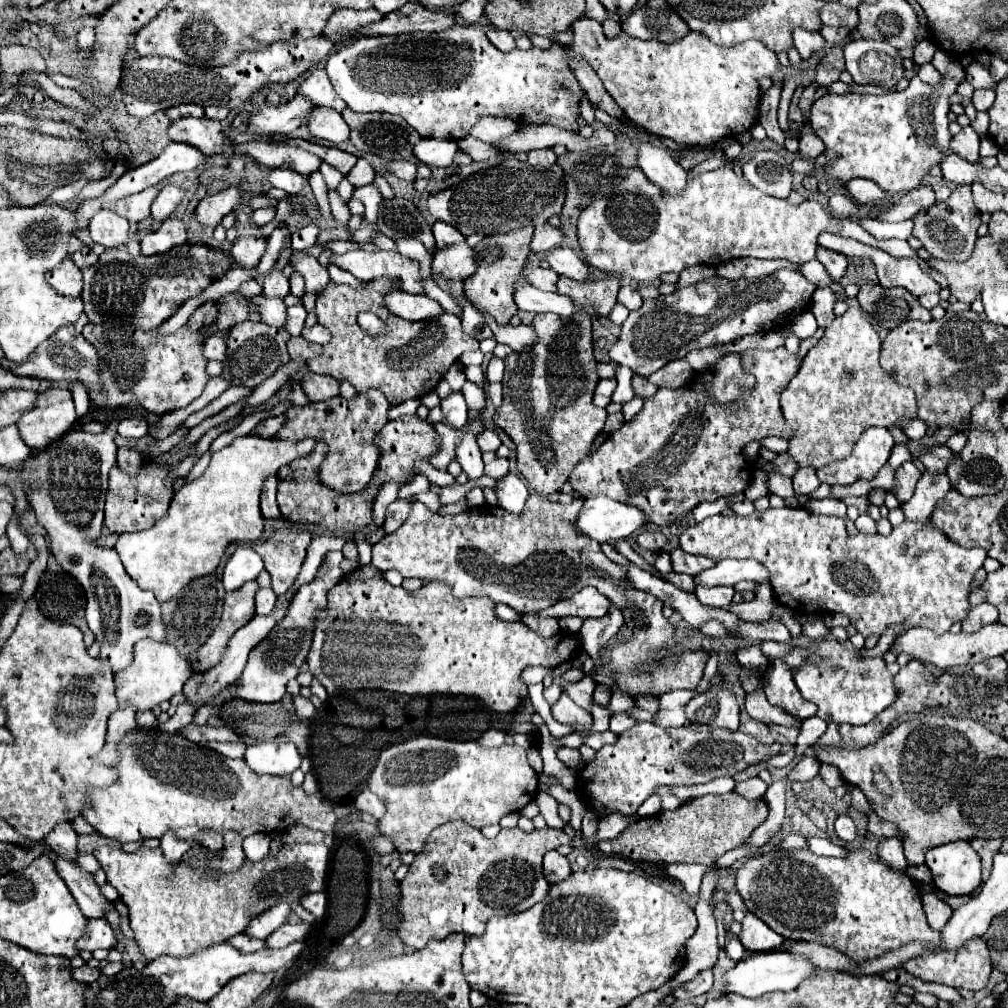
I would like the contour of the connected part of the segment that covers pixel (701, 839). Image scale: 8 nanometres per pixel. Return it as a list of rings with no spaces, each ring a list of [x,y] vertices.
[[[736,791],[724,795],[696,797],[676,811],[660,811],[652,817],[642,817],[622,831],[616,839],[600,841],[598,849],[604,855],[622,855],[634,861],[650,863],[700,863],[712,867],[726,851],[740,847],[750,833],[768,817],[764,799],[744,799]]]

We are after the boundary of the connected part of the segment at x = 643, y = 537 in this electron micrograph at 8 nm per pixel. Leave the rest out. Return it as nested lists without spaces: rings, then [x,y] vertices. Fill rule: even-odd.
[[[644,531],[636,537],[636,541],[640,543],[640,547],[650,551],[660,551],[668,543],[668,539],[660,531]]]

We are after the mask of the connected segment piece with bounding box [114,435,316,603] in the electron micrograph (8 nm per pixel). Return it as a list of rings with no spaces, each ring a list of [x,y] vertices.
[[[256,435],[234,439],[232,445],[212,455],[202,477],[186,483],[174,493],[166,519],[160,519],[152,529],[118,537],[114,549],[126,573],[130,573],[142,589],[150,589],[160,603],[178,595],[192,579],[214,573],[230,543],[252,543],[262,539],[264,517],[260,513],[260,493],[264,481],[290,461],[306,457],[314,445],[314,439],[298,443],[276,437],[262,439]]]

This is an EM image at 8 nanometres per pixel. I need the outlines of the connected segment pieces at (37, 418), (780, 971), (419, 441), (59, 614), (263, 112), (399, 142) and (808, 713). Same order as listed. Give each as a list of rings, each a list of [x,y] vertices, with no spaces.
[[[62,401],[48,405],[44,409],[34,407],[26,411],[16,423],[24,443],[36,451],[42,451],[48,443],[62,437],[76,421],[76,411],[72,401]]]
[[[770,951],[770,953],[752,953],[736,963],[734,969],[722,975],[724,993],[738,993],[742,997],[760,997],[770,991],[790,991],[800,985],[810,973],[814,973],[814,965],[800,955],[792,955],[788,951]]]
[[[404,415],[396,421],[388,421],[382,427],[382,431],[376,435],[374,441],[380,447],[378,465],[374,471],[374,479],[376,479],[378,487],[382,487],[384,483],[392,483],[392,481],[398,485],[410,483],[418,475],[414,463],[428,461],[432,455],[436,455],[440,451],[440,437],[438,437],[436,429],[432,427],[432,423],[428,423],[428,419],[420,419],[416,415]]]
[[[66,573],[56,575],[52,581],[40,585],[34,593],[34,599],[38,601],[40,613],[46,619],[52,619],[56,623],[72,623],[80,627],[84,633],[84,645],[90,647],[94,643],[94,635],[90,633],[86,619],[84,619],[84,589],[78,585],[78,581]]]
[[[296,93],[294,99],[290,99],[284,105],[268,105],[260,109],[254,117],[250,117],[248,125],[258,135],[272,135],[272,133],[292,133],[296,127],[308,121],[310,113],[314,109],[314,103],[302,95]]]
[[[352,109],[342,111],[344,121],[350,125],[350,141],[356,149],[362,153],[374,153],[386,161],[404,159],[404,161],[416,161],[414,157],[414,145],[422,139],[420,133],[410,127],[402,117],[390,115],[390,113],[354,113]]]
[[[780,659],[770,661],[770,667],[766,671],[764,681],[766,681],[764,693],[774,707],[786,711],[788,715],[792,715],[800,721],[816,715],[816,705],[800,695],[788,665],[782,663]]]

